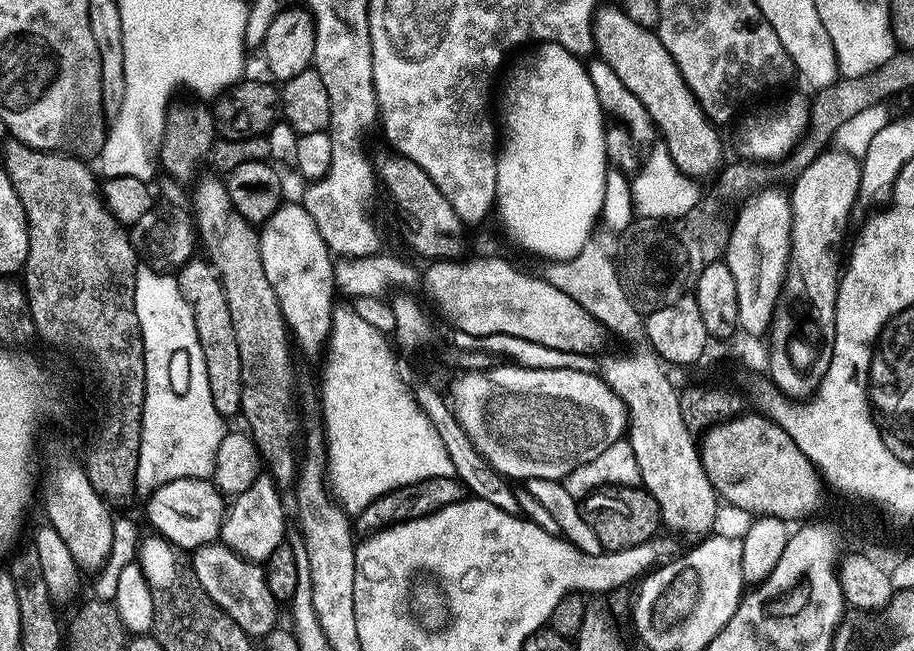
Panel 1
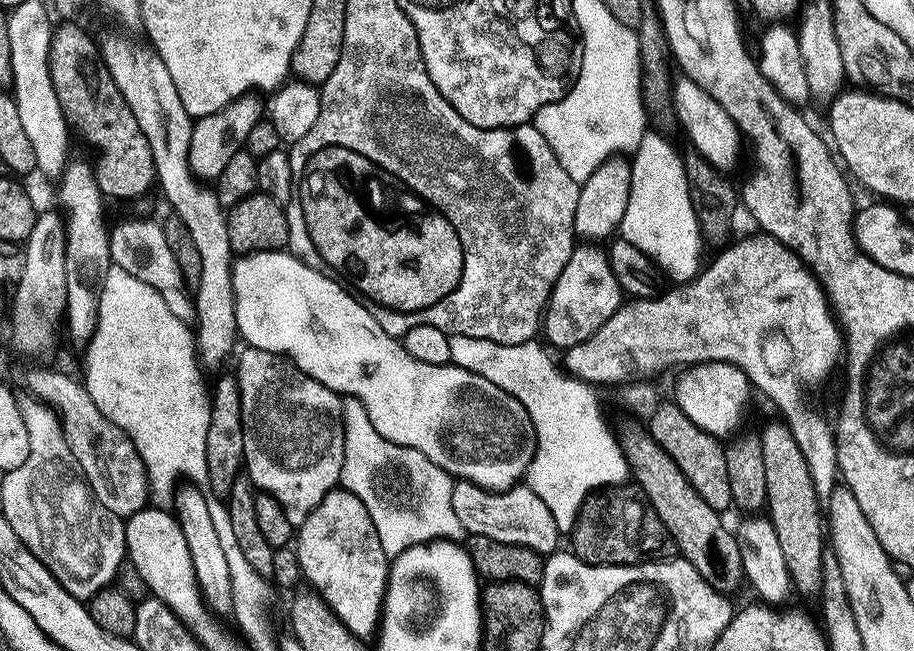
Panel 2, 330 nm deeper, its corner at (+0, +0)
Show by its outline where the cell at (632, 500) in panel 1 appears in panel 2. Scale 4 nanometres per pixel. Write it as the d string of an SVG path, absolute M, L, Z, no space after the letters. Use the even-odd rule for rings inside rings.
M617 486L601 490L585 500L584 505L580 508L580 516L576 519L576 527L570 533L570 539L572 539L570 548L580 560L585 560L587 564L597 566L647 564L649 562L673 559L676 552L676 544L673 540L667 538L648 540L651 536L663 537L664 535L664 526L660 523L658 514L644 499L640 489L635 486Z

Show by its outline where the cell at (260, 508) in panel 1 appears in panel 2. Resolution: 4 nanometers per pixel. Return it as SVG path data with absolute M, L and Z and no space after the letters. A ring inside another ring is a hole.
M245 347L243 351L239 353L240 369L235 369L234 375L242 394L246 475L261 493L273 496L281 504L294 528L299 530L323 499L341 487L346 462L344 400L340 393L322 386L322 382L307 376L283 356L257 348Z

